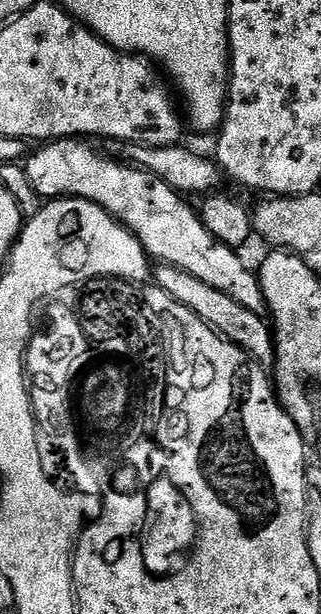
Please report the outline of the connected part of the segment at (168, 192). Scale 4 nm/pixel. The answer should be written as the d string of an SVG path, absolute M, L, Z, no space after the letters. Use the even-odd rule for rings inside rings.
M62 138L60 140L42 143L40 147L38 147L41 148L38 150L38 152L30 151L28 153L27 159L24 161L23 167L25 169L25 173L27 174L27 178L31 182L31 186L35 186L37 193L39 193L39 195L41 195L41 197L46 201L68 198L71 200L86 200L95 206L99 206L104 212L111 214L114 220L119 221L119 223L122 224L124 228L127 229L127 231L129 231L131 235L134 236L135 239L145 247L146 253L148 253L148 255L152 257L154 261L161 260L157 262L160 262L162 265L171 268L177 268L180 270L180 272L192 274L194 278L199 278L199 282L207 282L207 286L215 286L215 290L220 290L220 292L223 294L227 294L227 298L235 298L235 302L239 302L239 306L247 306L247 310L251 310L260 316L266 315L267 309L265 306L265 298L263 296L261 284L259 281L257 281L256 271L254 271L252 267L249 269L248 266L245 265L245 260L243 257L241 257L242 253L238 251L238 249L228 248L228 246L223 242L219 242L219 238L215 238L211 234L211 230L207 230L207 226L203 226L198 209L196 207L192 208L192 206L185 201L188 199L186 199L182 193L175 191L175 189L171 186L167 186L167 182L163 182L163 178L159 178L155 174L151 174L146 170L146 168L136 167L128 162L122 162L120 159L118 159L119 161L112 160L111 157L104 156L99 149L92 148L92 146L89 144L92 143L86 142L81 138Z

